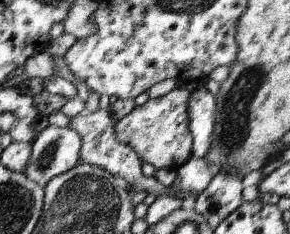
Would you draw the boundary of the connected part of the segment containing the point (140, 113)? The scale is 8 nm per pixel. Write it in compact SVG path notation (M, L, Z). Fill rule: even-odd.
M171 90L161 98L149 98L143 106L135 106L125 118L117 120L115 136L119 142L131 146L137 160L155 166L155 170L177 170L189 158L193 150L193 138L189 132L189 96L187 90Z

